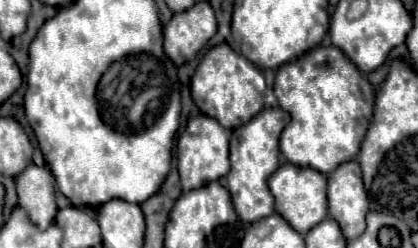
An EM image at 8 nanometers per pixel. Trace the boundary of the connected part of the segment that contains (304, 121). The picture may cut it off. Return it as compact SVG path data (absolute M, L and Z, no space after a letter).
M319 45L295 61L281 65L275 75L273 93L279 107L291 115L291 123L279 139L279 149L289 163L331 173L339 163L357 155L373 117L375 91L343 51L333 45Z

